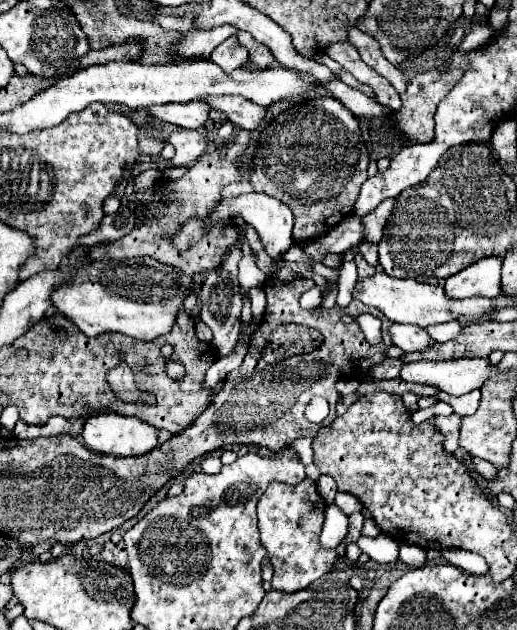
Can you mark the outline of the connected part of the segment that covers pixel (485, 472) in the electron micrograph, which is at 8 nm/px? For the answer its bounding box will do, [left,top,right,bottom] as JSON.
[472,458,498,480]

